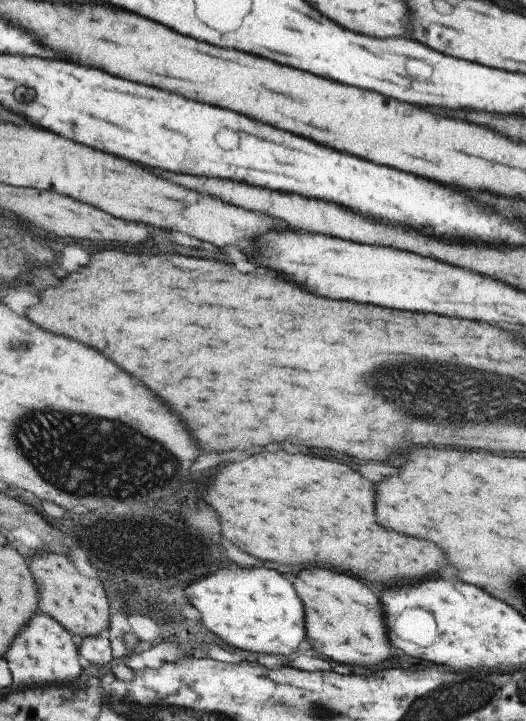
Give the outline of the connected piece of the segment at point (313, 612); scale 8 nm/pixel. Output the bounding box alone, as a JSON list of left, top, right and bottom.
[293,570,395,666]

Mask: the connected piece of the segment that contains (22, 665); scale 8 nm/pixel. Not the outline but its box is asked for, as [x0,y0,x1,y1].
[4,611,81,688]

